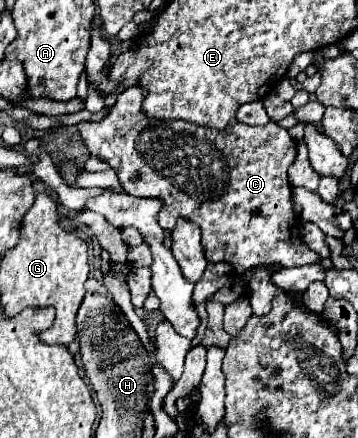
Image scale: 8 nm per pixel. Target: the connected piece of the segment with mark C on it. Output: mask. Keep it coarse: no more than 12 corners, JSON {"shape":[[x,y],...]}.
{"shape":[[131,86],[75,128],[159,226],[201,228],[209,262],[264,291],[268,265],[319,256],[299,236],[277,122],[227,132],[149,120]]}

